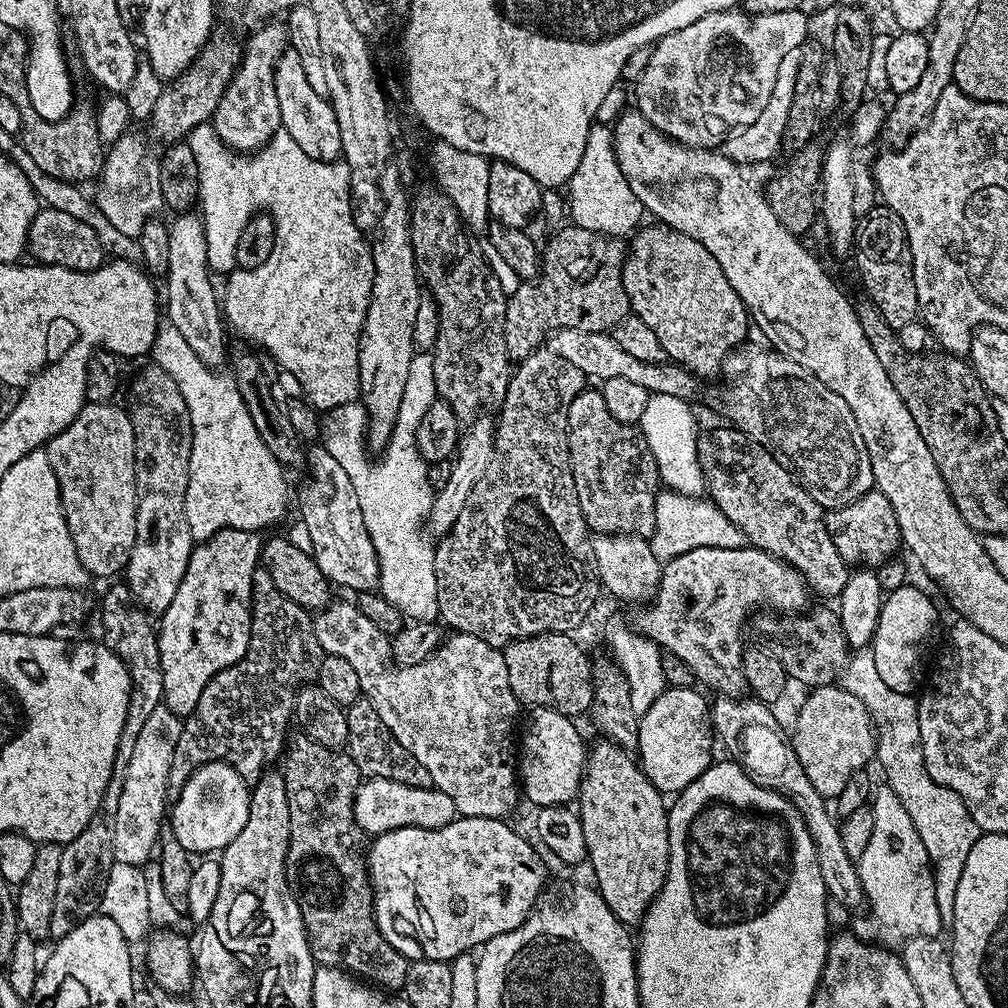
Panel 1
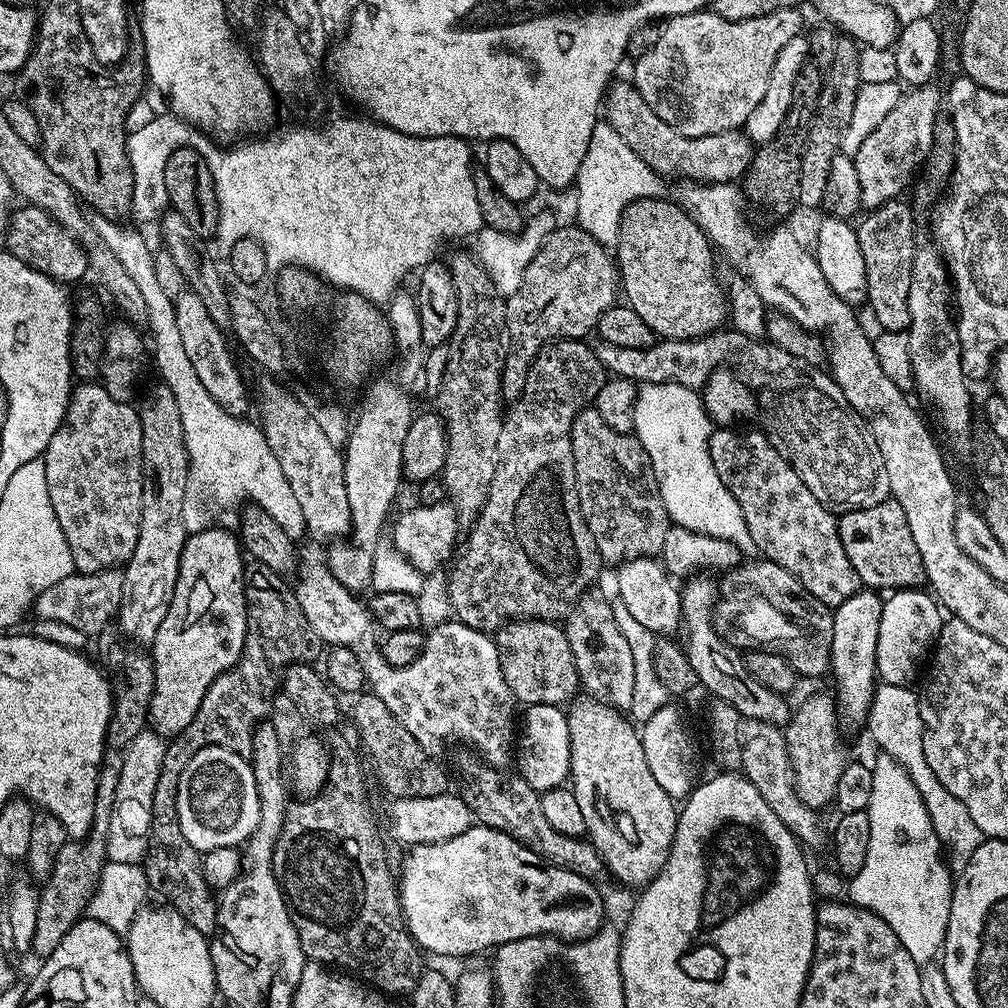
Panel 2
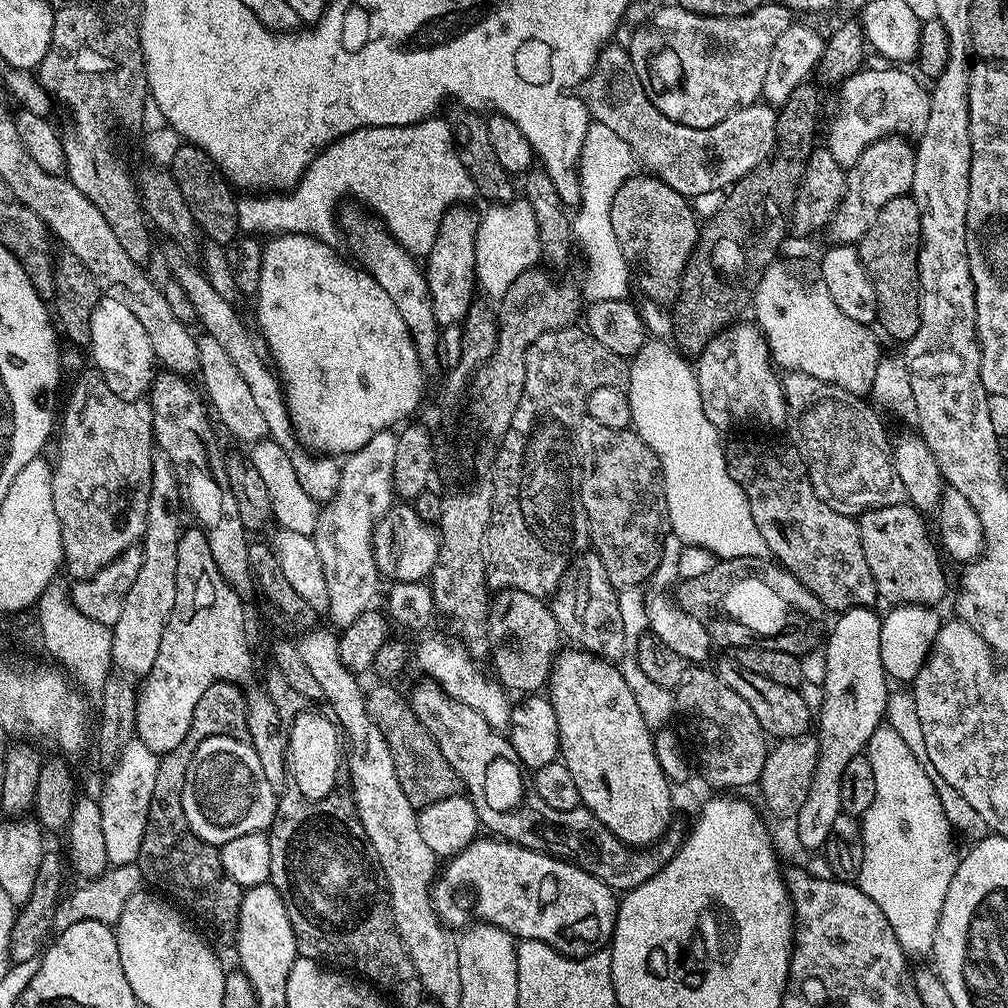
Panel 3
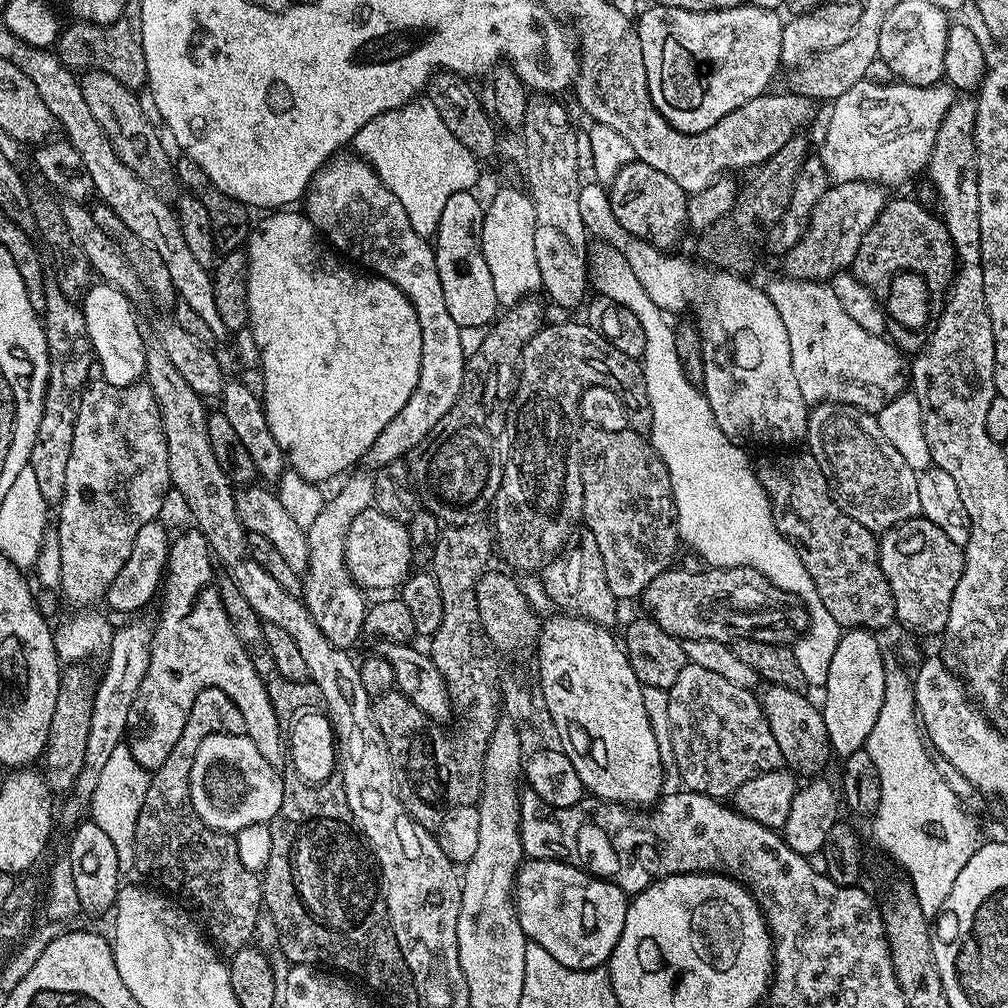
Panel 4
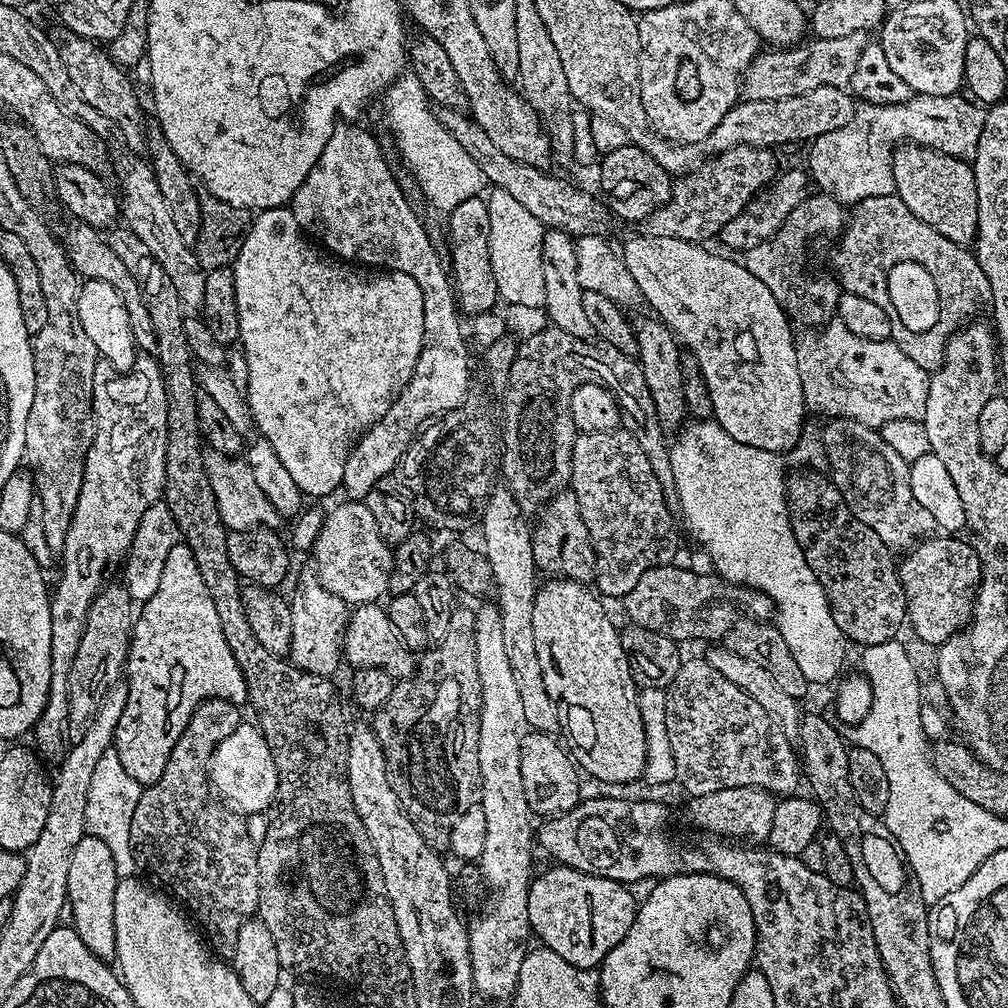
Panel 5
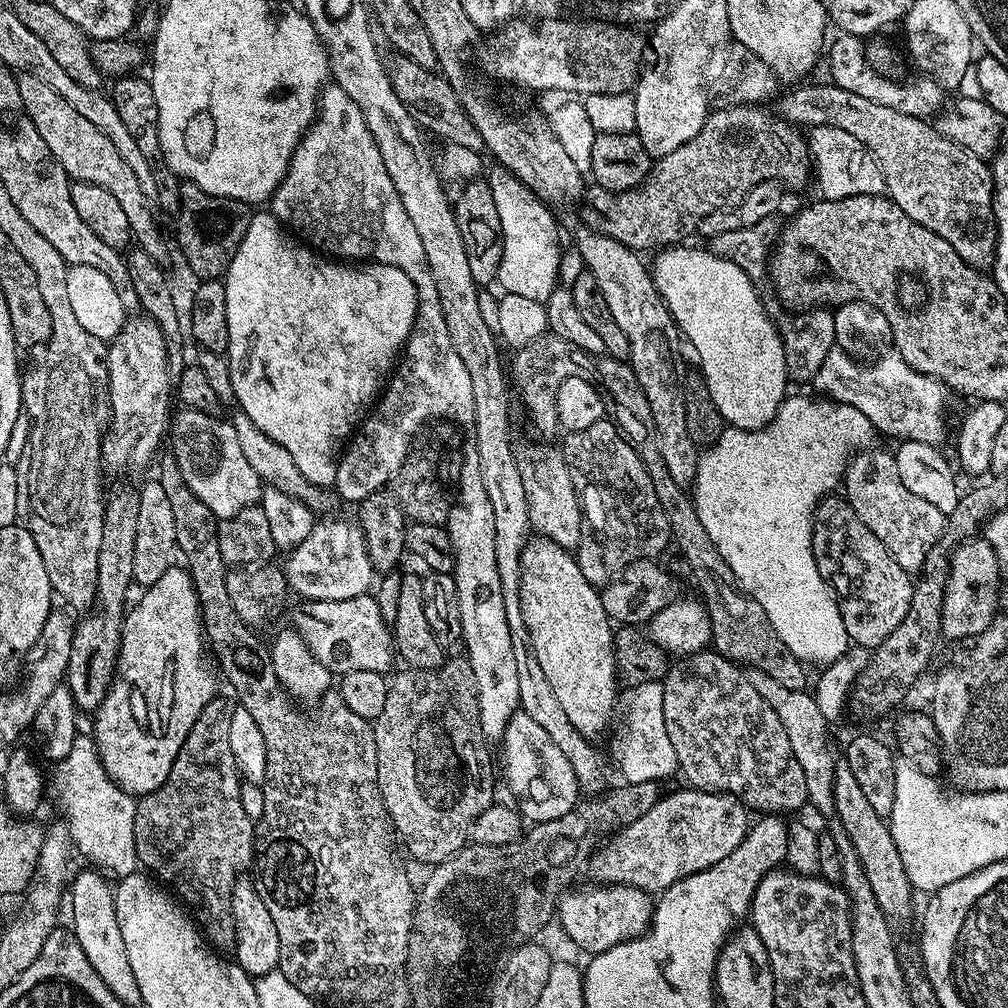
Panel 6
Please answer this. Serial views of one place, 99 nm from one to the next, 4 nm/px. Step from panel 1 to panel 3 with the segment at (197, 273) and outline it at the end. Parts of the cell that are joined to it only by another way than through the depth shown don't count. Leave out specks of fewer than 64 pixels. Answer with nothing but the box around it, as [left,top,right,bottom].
[196,334,268,441]

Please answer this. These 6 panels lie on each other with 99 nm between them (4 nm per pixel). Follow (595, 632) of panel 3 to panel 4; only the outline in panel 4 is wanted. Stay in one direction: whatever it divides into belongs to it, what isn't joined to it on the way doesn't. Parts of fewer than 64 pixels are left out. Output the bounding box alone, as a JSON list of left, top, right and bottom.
[544,530,618,626]

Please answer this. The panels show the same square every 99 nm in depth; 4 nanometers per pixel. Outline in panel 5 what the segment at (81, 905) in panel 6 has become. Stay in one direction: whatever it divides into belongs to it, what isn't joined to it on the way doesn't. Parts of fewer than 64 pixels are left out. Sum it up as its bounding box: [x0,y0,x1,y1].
[66,834,116,962]

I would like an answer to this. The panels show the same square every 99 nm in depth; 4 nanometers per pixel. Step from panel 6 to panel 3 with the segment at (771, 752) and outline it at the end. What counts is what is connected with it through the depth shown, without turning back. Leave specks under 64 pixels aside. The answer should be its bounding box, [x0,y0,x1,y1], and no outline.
[674,666,770,790]

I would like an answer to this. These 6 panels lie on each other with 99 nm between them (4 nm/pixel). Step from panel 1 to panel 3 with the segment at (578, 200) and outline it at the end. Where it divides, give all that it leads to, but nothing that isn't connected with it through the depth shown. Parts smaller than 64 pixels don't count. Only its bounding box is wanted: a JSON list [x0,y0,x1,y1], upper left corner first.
[571,121,638,304]

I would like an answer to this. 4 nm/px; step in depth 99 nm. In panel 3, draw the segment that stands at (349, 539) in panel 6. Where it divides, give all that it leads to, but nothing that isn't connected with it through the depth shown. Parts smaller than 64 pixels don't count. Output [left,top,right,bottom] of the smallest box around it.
[372,502,440,584]

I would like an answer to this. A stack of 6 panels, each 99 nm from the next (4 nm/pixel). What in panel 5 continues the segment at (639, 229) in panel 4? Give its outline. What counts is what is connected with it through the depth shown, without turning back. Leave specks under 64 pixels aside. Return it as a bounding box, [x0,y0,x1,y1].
[600,142,673,222]

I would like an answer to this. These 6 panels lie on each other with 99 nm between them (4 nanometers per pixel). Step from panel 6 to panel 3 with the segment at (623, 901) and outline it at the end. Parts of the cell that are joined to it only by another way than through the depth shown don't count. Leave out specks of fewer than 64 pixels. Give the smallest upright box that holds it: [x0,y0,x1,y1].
[432,838,618,958]

